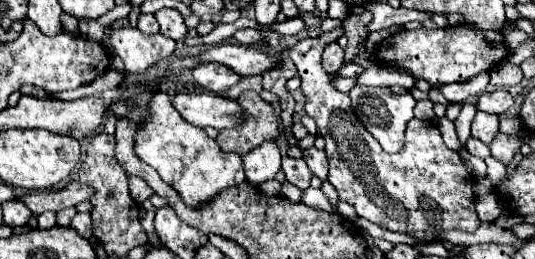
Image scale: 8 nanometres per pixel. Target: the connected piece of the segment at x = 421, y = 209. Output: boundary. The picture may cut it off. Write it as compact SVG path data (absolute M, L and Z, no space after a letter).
M333 29L323 33L317 39L301 39L293 47L289 47L289 57L297 67L297 75L301 79L301 93L305 95L305 111L311 115L317 123L319 135L325 139L325 151L329 157L329 183L339 193L339 199L351 203L359 217L385 227L389 231L407 233L411 237L417 237L419 241L439 241L437 233L445 229L461 229L461 231L477 231L479 229L479 217L475 213L475 195L473 195L473 175L465 169L459 153L451 151L437 129L435 123L427 123L421 119L413 119L413 125L407 125L405 129L405 145L403 151L389 155L383 151L383 147L367 133L363 125L359 125L359 119L355 119L355 113L351 111L351 99L347 93L341 93L333 87L331 77L321 67L321 49L337 41L339 35L343 35L345 29Z

